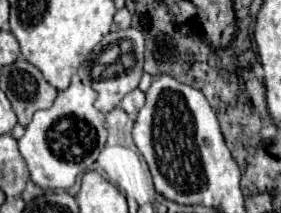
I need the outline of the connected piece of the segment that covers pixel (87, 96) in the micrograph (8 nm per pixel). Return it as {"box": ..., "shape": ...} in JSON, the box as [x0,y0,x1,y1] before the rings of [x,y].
{"box":[18,78,108,188],"shape":[[[74,78],[72,84],[58,92],[54,104],[46,110],[38,110],[32,122],[26,126],[24,136],[18,140],[20,154],[24,156],[30,178],[42,188],[70,188],[76,182],[76,176],[88,170],[100,150],[106,144],[108,130],[104,126],[104,114],[94,108],[96,90],[82,84],[80,78]]]}

